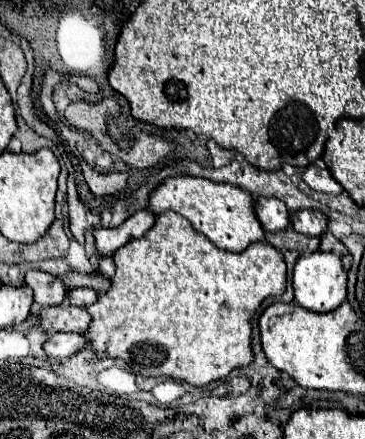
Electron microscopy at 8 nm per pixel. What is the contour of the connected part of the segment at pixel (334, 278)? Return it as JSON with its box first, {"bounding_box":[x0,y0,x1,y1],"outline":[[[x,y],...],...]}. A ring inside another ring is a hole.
{"bounding_box":[293,251,347,313],"outline":[[[325,251],[301,255],[293,269],[293,289],[295,289],[295,301],[301,307],[317,313],[333,311],[347,297],[347,273],[341,265],[341,259],[335,253],[325,253]]]}

